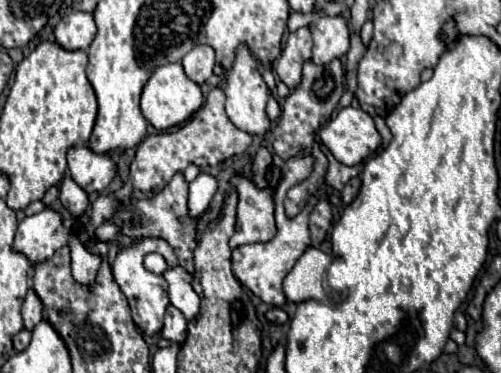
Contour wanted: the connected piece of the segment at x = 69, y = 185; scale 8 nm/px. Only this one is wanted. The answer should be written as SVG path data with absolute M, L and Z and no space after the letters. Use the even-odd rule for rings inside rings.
M67 175L61 185L59 185L59 199L63 203L63 207L67 207L73 215L81 215L87 207L89 207L89 199L87 199L87 193Z

